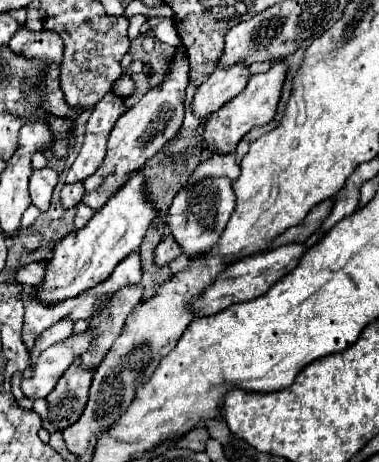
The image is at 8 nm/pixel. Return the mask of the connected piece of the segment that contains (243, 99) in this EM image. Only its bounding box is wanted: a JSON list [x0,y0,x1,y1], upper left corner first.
[203,60,289,154]

